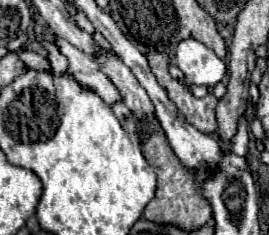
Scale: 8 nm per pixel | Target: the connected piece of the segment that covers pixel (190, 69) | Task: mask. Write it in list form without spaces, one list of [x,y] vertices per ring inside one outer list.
[[[194,38],[182,40],[178,44],[176,66],[184,72],[190,84],[202,86],[216,86],[226,74],[226,64],[218,56],[208,56],[208,46]]]

